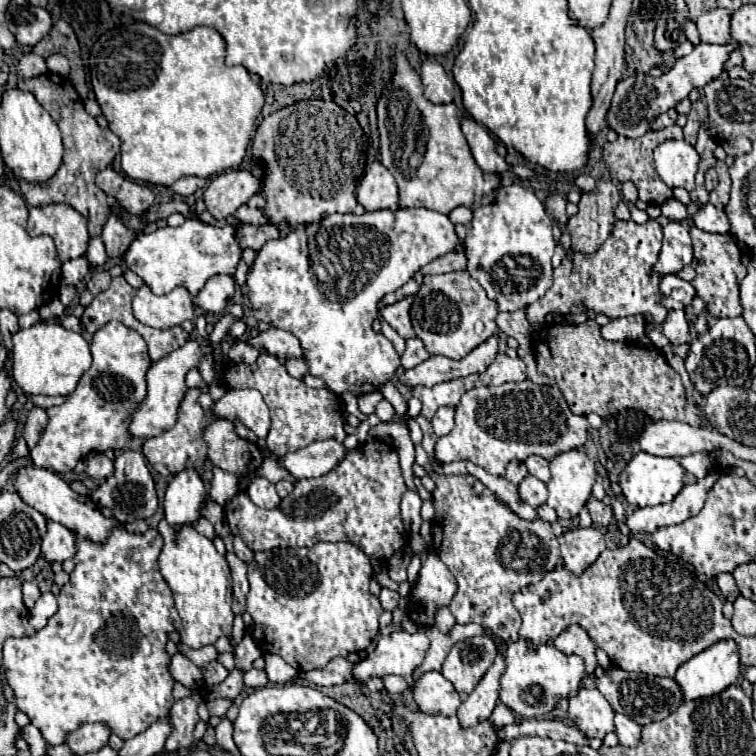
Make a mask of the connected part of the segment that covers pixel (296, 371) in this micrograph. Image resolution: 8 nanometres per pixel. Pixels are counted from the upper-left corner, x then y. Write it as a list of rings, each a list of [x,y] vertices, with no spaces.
[[[292,358],[292,360],[286,360],[284,366],[286,366],[288,374],[294,376],[294,378],[302,378],[304,374],[308,374],[308,366],[306,366],[304,360],[296,360],[296,358]]]

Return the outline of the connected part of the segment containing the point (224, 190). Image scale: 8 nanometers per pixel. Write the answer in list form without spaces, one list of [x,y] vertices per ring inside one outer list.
[[[226,170],[208,184],[204,190],[204,202],[216,220],[224,220],[246,204],[258,190],[260,180],[256,180],[248,170]]]

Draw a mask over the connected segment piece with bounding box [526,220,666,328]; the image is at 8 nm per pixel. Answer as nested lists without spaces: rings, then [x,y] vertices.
[[[648,220],[646,224],[616,222],[610,238],[600,246],[592,258],[584,258],[584,254],[576,254],[570,250],[564,262],[554,268],[554,284],[552,288],[534,304],[526,308],[528,322],[534,328],[544,326],[544,316],[548,312],[558,314],[578,314],[580,306],[588,306],[596,314],[606,314],[610,318],[622,318],[628,314],[648,314],[652,324],[662,324],[666,318],[666,308],[660,302],[658,284],[662,276],[652,274],[652,266],[656,264],[656,254],[660,254],[662,246],[662,226],[658,220]]]

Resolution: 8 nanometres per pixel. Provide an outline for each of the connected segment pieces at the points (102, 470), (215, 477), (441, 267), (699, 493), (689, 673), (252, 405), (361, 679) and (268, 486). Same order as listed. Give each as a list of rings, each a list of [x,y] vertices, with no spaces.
[[[106,454],[86,456],[86,474],[94,480],[104,480],[114,472],[114,464]]]
[[[208,464],[210,470],[212,470],[212,482],[210,482],[210,490],[208,490],[208,496],[224,506],[230,498],[234,498],[238,494],[238,476],[230,474],[230,472],[224,472],[220,470],[218,466],[214,464]]]
[[[450,252],[444,254],[436,260],[432,260],[430,264],[420,268],[420,274],[446,274],[446,272],[454,272],[454,270],[466,270],[466,256],[458,254],[458,252]]]
[[[708,474],[706,478],[698,480],[698,484],[684,486],[680,494],[668,502],[668,504],[658,504],[658,506],[648,506],[648,508],[638,508],[626,518],[626,526],[630,534],[644,534],[644,532],[654,532],[662,526],[672,526],[688,520],[690,516],[696,516],[704,502],[706,494],[716,482],[718,474]]]
[[[720,640],[712,644],[708,650],[702,650],[700,654],[692,656],[688,662],[684,662],[676,672],[676,682],[684,690],[684,700],[696,700],[720,694],[728,686],[732,686],[740,676],[740,652],[738,644],[734,640]]]
[[[228,390],[218,402],[214,402],[214,414],[220,418],[240,418],[258,438],[262,446],[270,430],[270,412],[258,390]]]
[[[400,628],[390,636],[382,636],[374,652],[354,664],[352,682],[366,684],[374,676],[384,678],[388,674],[400,674],[410,682],[414,668],[424,660],[428,648],[430,640],[424,632],[408,634]]]
[[[256,478],[256,480],[248,486],[246,494],[248,494],[250,500],[252,500],[256,506],[260,506],[260,508],[272,510],[272,508],[276,508],[276,506],[280,504],[280,496],[276,494],[274,484],[268,482],[266,478]]]

